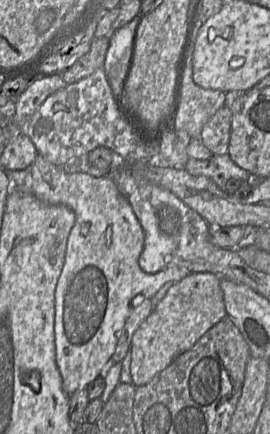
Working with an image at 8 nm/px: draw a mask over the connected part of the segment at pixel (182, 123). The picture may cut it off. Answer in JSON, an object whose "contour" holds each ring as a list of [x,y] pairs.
{"contour":[[[194,41],[187,51],[182,89],[174,129],[183,130],[190,138],[199,139],[203,126],[210,117],[226,105],[226,93],[205,89],[193,80],[192,53]]]}

